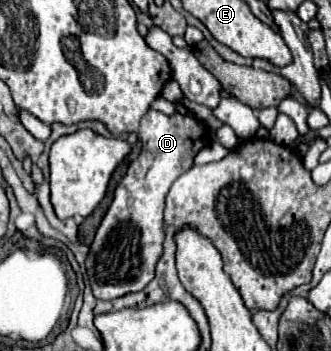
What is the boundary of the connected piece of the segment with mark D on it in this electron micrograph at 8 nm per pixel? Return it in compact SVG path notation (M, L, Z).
M150 109L142 121L140 121L140 143L142 143L142 151L140 155L130 161L126 175L122 177L122 181L116 185L114 191L114 199L96 231L96 237L90 245L88 257L86 257L86 273L90 279L90 287L94 297L98 299L116 299L124 293L132 293L132 291L140 291L144 289L152 277L154 277L154 265L158 261L158 257L162 255L162 241L164 241L164 231L162 231L162 211L164 211L164 197L170 189L170 185L192 167L194 155L206 147L210 139L210 129L196 117L192 115L172 115L166 117L160 111Z

